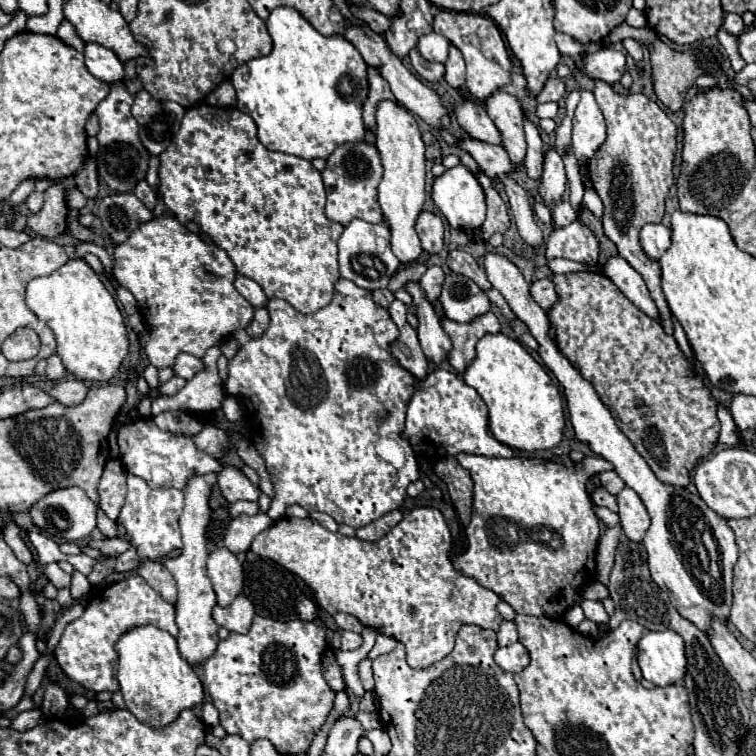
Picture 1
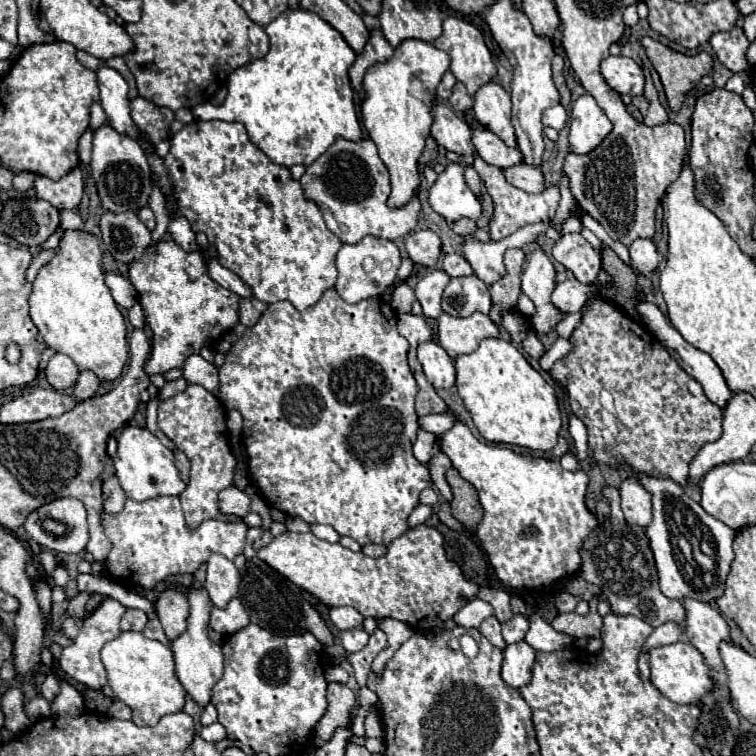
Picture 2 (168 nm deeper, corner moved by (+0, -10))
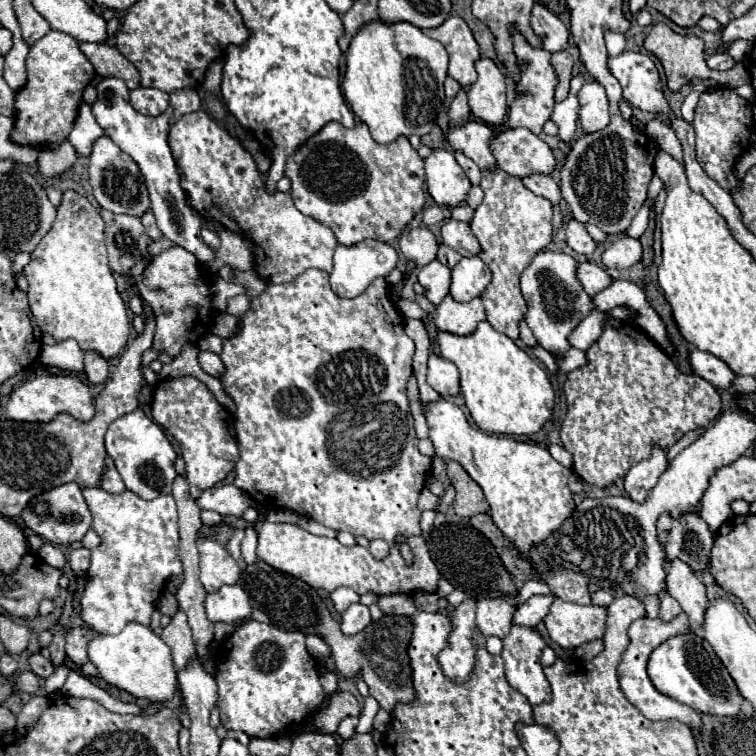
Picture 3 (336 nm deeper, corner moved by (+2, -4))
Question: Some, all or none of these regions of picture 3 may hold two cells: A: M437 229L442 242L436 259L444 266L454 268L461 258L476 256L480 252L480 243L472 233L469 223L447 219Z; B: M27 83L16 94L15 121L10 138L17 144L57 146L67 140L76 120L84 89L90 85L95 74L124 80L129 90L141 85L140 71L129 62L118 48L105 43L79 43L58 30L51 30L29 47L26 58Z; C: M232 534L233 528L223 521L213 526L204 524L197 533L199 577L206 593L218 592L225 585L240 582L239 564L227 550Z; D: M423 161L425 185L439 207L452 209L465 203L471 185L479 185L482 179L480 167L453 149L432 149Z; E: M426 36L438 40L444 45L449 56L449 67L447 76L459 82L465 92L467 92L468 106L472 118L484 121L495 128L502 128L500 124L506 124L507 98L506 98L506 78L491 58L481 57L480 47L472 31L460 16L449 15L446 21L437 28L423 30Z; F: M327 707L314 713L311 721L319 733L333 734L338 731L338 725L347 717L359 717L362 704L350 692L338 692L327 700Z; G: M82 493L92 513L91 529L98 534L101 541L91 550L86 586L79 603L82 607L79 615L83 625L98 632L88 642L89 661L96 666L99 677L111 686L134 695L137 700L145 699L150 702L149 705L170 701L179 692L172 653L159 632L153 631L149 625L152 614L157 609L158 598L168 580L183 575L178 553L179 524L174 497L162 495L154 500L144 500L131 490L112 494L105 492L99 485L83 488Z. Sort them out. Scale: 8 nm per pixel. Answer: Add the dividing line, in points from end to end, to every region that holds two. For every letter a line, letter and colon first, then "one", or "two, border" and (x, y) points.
A: two, border (442, 243), (452, 247), (463, 256)
B: two, border (79, 43), (79, 49), (91, 64), (95, 73)
C: one
D: two, border (455, 151), (454, 157), (471, 184)
E: two, border (480, 56), (474, 63), (475, 79), (465, 89)
F: one
G: two, border (148, 626), (139, 621), (129, 621), (115, 634), (98, 633)

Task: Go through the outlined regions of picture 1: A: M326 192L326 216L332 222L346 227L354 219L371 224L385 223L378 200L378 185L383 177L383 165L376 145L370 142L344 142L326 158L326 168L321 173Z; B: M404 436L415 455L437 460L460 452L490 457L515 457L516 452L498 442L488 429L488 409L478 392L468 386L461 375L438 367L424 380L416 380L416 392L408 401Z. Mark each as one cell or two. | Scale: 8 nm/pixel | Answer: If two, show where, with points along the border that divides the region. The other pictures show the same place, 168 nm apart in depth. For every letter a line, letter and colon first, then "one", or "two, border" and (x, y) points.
A: one
B: one

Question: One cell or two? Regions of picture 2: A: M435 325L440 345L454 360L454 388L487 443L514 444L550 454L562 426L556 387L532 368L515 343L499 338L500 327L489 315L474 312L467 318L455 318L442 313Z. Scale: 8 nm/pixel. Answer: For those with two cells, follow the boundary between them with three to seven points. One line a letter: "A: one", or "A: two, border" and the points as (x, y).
A: two, border (498, 337), (485, 337), (476, 349), (470, 353), (463, 353), (453, 359)

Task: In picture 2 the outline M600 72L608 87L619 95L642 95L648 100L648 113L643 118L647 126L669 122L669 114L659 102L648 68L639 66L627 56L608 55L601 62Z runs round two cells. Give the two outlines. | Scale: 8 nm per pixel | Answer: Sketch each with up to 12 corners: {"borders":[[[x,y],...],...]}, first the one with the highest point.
{"borders":[[[608,55],[600,72],[619,95],[641,96],[643,67],[622,55]],[[643,67],[648,113],[647,126],[669,122],[669,114],[659,102],[650,70]]]}

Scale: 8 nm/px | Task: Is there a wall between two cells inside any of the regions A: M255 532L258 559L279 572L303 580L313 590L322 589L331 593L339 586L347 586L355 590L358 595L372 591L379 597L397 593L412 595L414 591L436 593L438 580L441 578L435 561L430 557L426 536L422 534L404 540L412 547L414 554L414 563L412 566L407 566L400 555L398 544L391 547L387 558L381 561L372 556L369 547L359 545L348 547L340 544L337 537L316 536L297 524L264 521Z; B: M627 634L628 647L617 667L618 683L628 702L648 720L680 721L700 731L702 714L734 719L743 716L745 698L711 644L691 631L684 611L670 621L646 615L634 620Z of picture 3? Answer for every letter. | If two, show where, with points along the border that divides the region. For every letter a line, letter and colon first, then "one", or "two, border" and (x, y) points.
A: one
B: two, border (690, 631), (665, 639), (648, 656), (646, 673), (659, 691), (701, 714)

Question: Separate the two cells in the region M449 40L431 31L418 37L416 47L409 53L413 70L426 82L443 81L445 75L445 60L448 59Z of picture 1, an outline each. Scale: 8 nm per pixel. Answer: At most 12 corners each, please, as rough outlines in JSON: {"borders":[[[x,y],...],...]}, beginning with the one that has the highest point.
{"borders":[[[431,31],[418,37],[415,48],[427,62],[445,63],[450,45]],[[415,47],[409,53],[413,70],[426,82],[443,81],[445,63],[427,62]]]}

